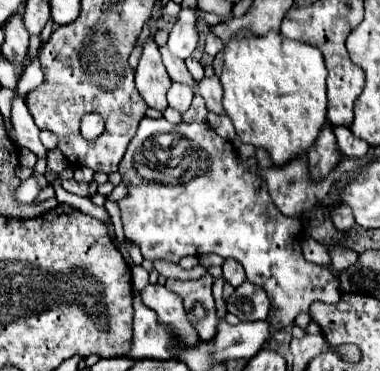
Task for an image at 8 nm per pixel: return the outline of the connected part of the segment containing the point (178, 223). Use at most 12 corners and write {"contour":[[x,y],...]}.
{"contour":[[144,117],[118,169],[148,261],[236,259],[274,329],[340,281],[208,123]]}

